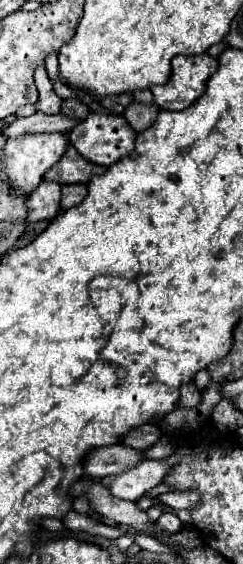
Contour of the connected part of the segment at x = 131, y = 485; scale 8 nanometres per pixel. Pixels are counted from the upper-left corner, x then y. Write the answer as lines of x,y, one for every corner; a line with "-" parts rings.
141,460
137,466
129,468
127,472
117,474
109,490
117,498
136,502
145,492
163,482
169,468
171,468
169,462
163,464
157,460

